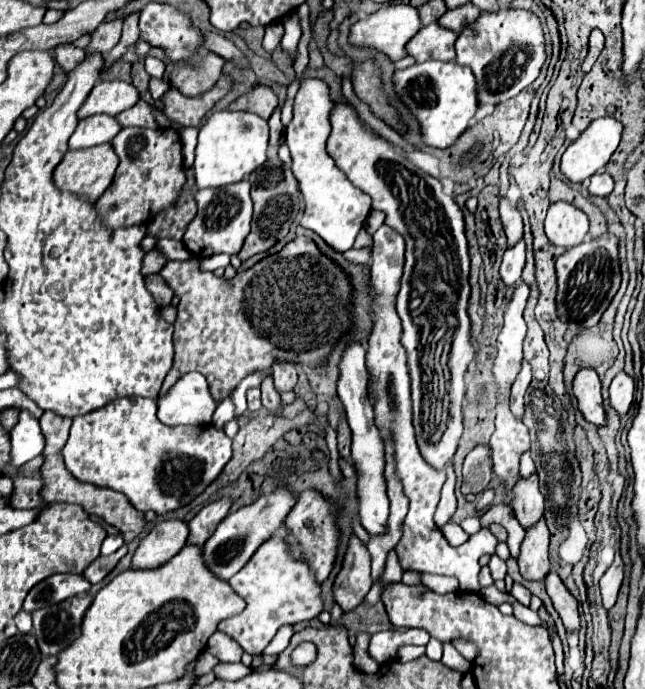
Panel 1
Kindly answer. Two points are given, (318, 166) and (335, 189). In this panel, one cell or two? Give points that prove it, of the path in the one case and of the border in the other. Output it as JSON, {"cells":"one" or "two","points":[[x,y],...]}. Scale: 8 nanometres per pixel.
{"cells":"one","points":[[323,182]]}

